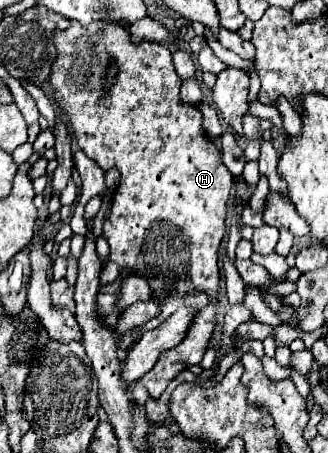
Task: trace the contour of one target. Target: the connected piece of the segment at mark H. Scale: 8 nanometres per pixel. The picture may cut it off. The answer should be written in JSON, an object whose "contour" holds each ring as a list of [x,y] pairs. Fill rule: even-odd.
{"contour":[[[98,20],[88,26],[80,26],[80,22],[70,22],[68,30],[56,32],[56,50],[58,60],[56,68],[52,68],[50,84],[56,94],[58,110],[68,122],[74,140],[88,158],[92,158],[104,172],[110,168],[120,170],[120,182],[112,196],[112,210],[104,222],[104,236],[110,244],[110,262],[102,270],[100,284],[114,282],[120,272],[128,268],[150,282],[156,302],[162,302],[168,296],[186,296],[194,292],[206,292],[210,296],[210,304],[198,312],[182,344],[172,352],[164,352],[156,366],[140,378],[150,398],[156,400],[166,390],[168,382],[174,380],[182,370],[202,362],[202,356],[210,344],[214,332],[214,314],[218,306],[216,288],[220,282],[218,246],[224,236],[226,204],[234,178],[222,164],[218,148],[206,140],[198,106],[180,102],[182,80],[176,74],[172,54],[164,44],[142,42],[134,46],[130,42],[126,22]],[[68,44],[74,44],[78,48],[78,54],[72,62],[68,62]],[[112,60],[118,64],[118,78],[114,86],[104,92],[102,80]]]}

